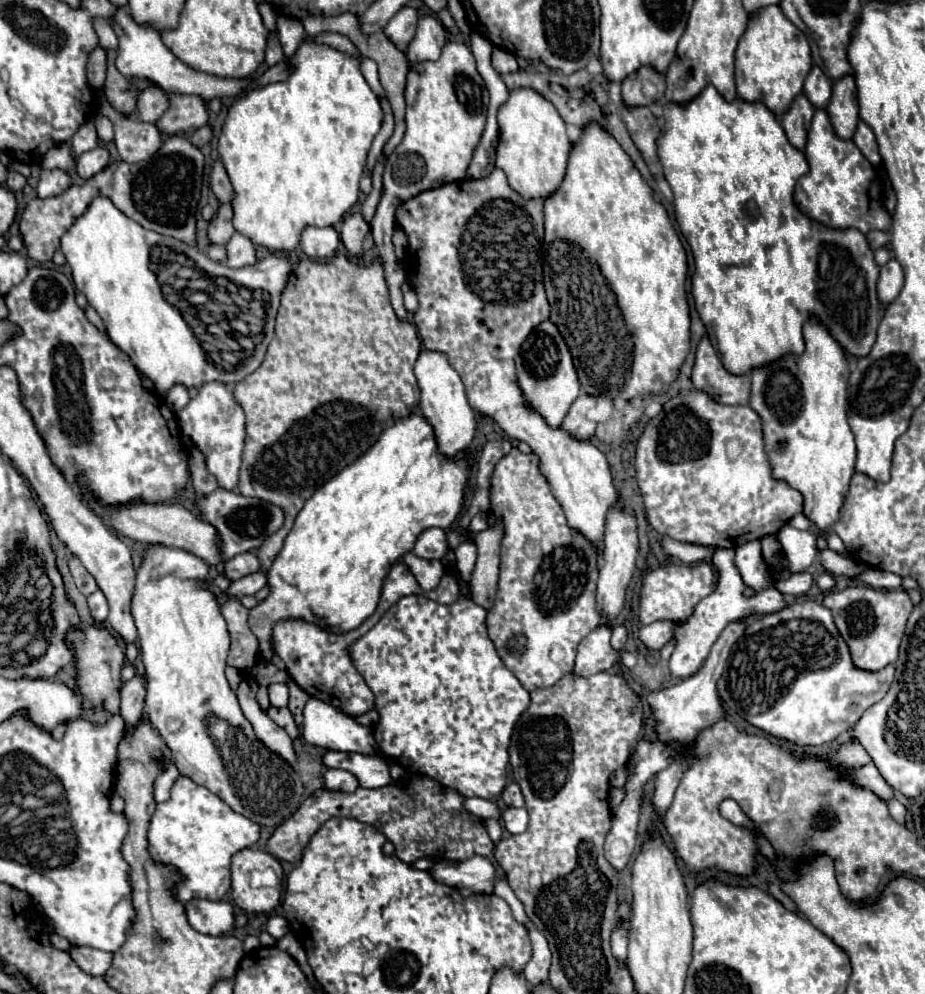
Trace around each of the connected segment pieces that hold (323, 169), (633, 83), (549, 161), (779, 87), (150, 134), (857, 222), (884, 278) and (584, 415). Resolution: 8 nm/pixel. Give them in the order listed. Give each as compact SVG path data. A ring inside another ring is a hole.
M302 42L300 48L296 50L296 54L290 58L290 62L294 64L294 70L292 70L288 80L268 84L268 86L258 88L258 90L250 90L246 96L242 96L234 102L234 106L228 110L228 116L226 116L226 122L222 126L222 134L220 134L220 140L218 140L218 152L220 152L220 158L224 162L226 172L230 176L232 188L234 188L234 198L232 198L234 228L240 234L248 236L252 240L252 244L262 246L270 252L292 252L292 250L296 250L300 246L302 232L308 226L326 228L326 226L334 226L334 224L342 222L344 214L350 212L350 208L358 200L358 194L360 194L358 182L364 174L366 154L368 154L370 144L372 144L372 140L374 140L374 136L376 136L376 132L380 130L380 124L382 124L382 108L380 108L380 102L378 102L378 96L370 90L370 86L366 84L364 76L358 70L360 60L350 58L348 54L338 52L334 48L328 48L328 46L318 46L314 42Z
M644 66L622 80L620 96L626 108L640 108L660 102L664 98L664 76Z
M510 90L508 102L498 112L498 124L500 140L496 148L496 168L504 170L512 190L516 190L524 200L544 200L552 196L566 176L568 156L572 150L564 120L558 116L556 108L534 90Z
M766 6L748 20L748 28L736 48L736 90L740 100L750 100L750 104L762 102L770 112L782 116L794 98L802 94L810 70L810 44L778 6Z
M100 102L98 112L110 116L114 122L114 142L118 148L118 154L126 162L138 162L138 160L148 160L162 144L160 130L154 124L148 122L138 122L132 118L126 118L118 112L114 112L108 102Z
M816 110L804 154L810 172L802 176L802 180L798 180L794 192L794 200L798 208L802 208L802 212L818 220L820 224L832 228L858 228L864 234L874 228L878 230L890 228L892 218L884 210L882 198L876 194L878 178L872 170L872 164L862 156L854 142L836 138L826 110Z
M890 258L888 264L880 268L878 278L878 298L882 300L882 304L890 304L902 290L902 284L904 284L904 270L896 258Z
M580 394L578 400L572 404L570 412L566 414L564 422L562 422L562 430L568 432L570 436L574 436L576 440L590 440L594 436L596 424L592 420L588 420L588 410L594 408L596 398L588 396L588 394Z

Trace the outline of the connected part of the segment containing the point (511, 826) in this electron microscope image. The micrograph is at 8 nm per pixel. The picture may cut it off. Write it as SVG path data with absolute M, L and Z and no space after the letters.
M506 808L502 814L502 820L510 834L520 834L528 826L528 812L526 808Z

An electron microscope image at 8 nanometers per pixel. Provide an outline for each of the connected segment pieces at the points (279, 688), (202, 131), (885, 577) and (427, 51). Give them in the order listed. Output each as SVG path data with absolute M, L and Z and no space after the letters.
M270 684L268 694L270 694L270 704L272 706L276 706L276 708L288 706L288 688L284 684Z
M202 126L202 128L198 128L198 132L194 132L194 134L190 136L190 142L196 144L198 148L202 148L204 144L210 142L210 138L212 138L212 128L210 128L210 126Z
M878 568L866 570L862 576L858 576L858 580L872 588L902 588L902 576Z
M424 16L418 22L416 36L408 44L406 58L408 62L422 62L422 60L438 60L440 50L446 42L446 30L434 16Z

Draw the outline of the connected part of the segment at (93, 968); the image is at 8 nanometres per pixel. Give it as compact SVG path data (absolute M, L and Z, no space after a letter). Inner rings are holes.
M72 946L70 956L90 976L104 976L112 964L112 954L88 946Z

